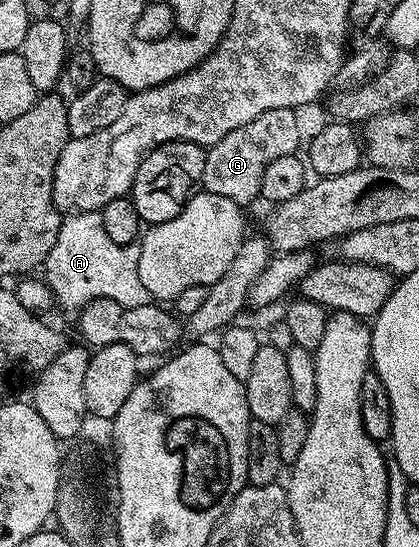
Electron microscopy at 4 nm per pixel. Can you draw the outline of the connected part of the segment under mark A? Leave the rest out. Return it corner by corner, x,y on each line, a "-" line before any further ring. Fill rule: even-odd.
99,211
75,212
61,220
58,240
50,247
50,255
46,255
42,277
52,290
55,304
69,309
72,315
79,314
89,301
98,299
114,299
114,303
122,303
122,307
138,307
150,301
146,287
142,287
142,278
138,276
139,258
139,244
119,245
106,235

